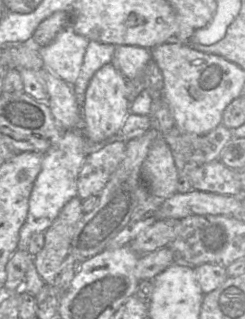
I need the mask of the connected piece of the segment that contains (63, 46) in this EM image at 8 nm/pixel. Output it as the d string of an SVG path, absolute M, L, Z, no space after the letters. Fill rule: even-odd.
M68 19L68 24L50 44L37 49L45 65L73 86L79 77L89 42L74 31Z

